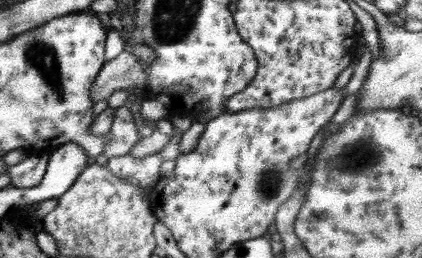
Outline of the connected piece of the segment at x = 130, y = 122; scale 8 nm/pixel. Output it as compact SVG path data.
M126 105L115 109L114 119L109 131L111 137L105 143L102 155L106 155L110 159L111 157L130 154L132 147L141 139L135 120L136 118Z

